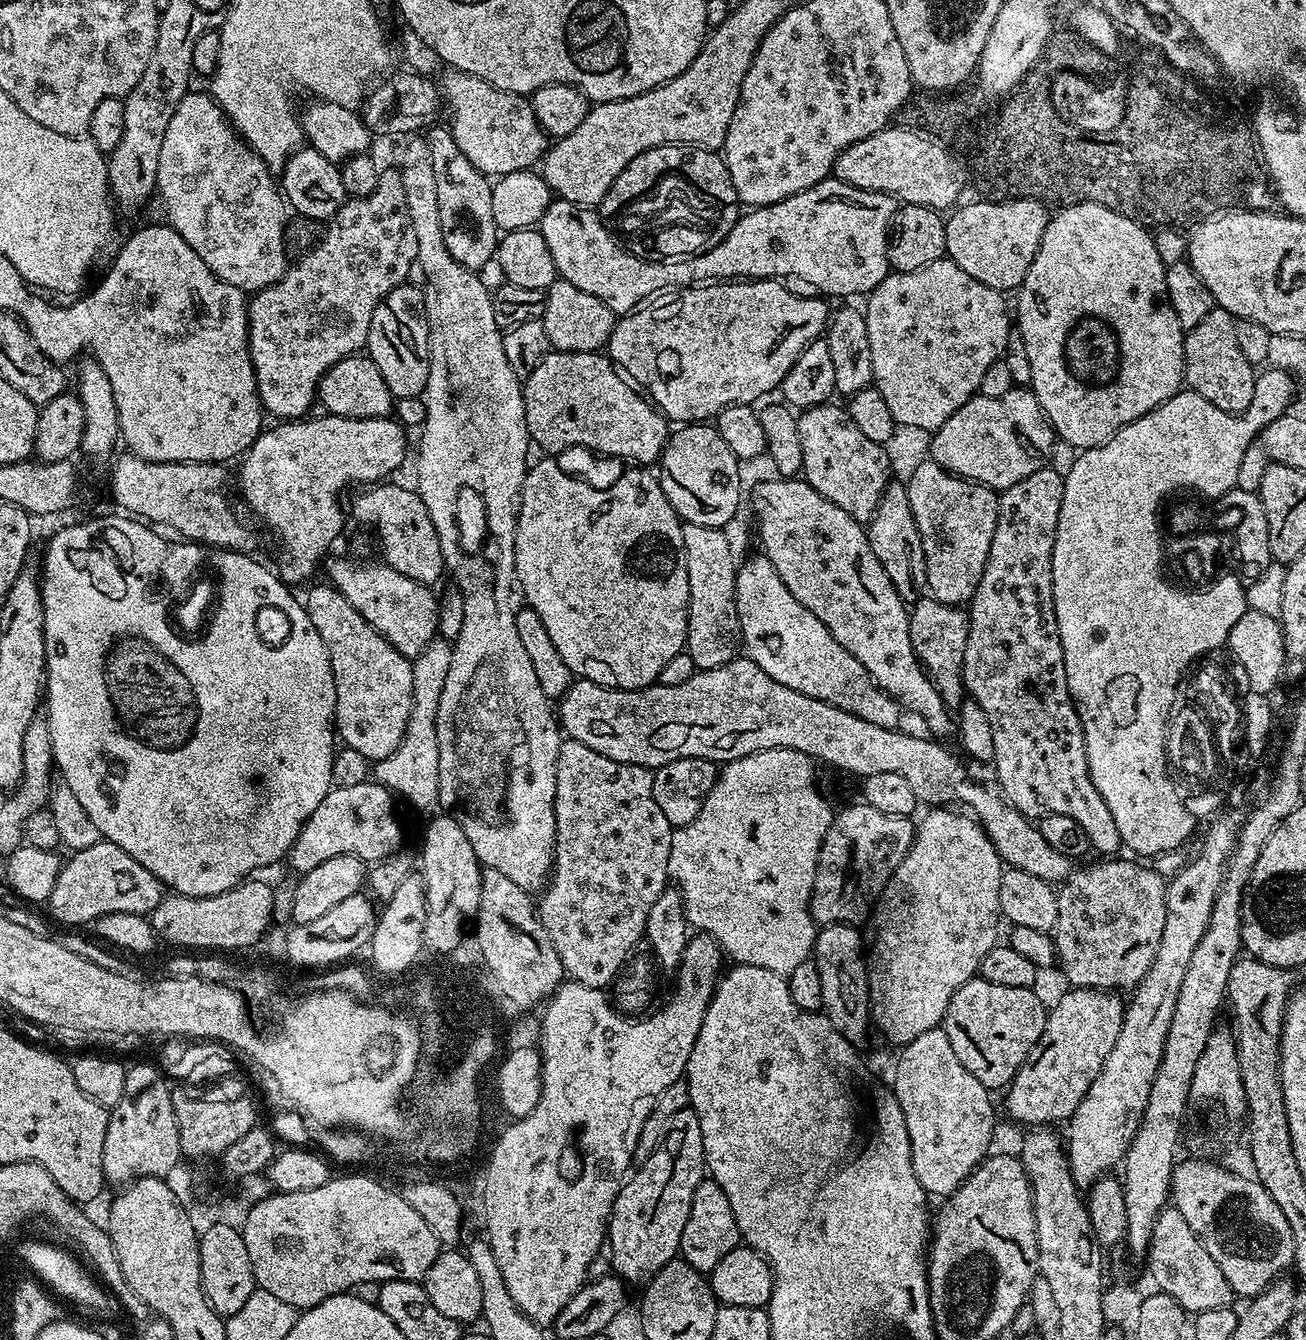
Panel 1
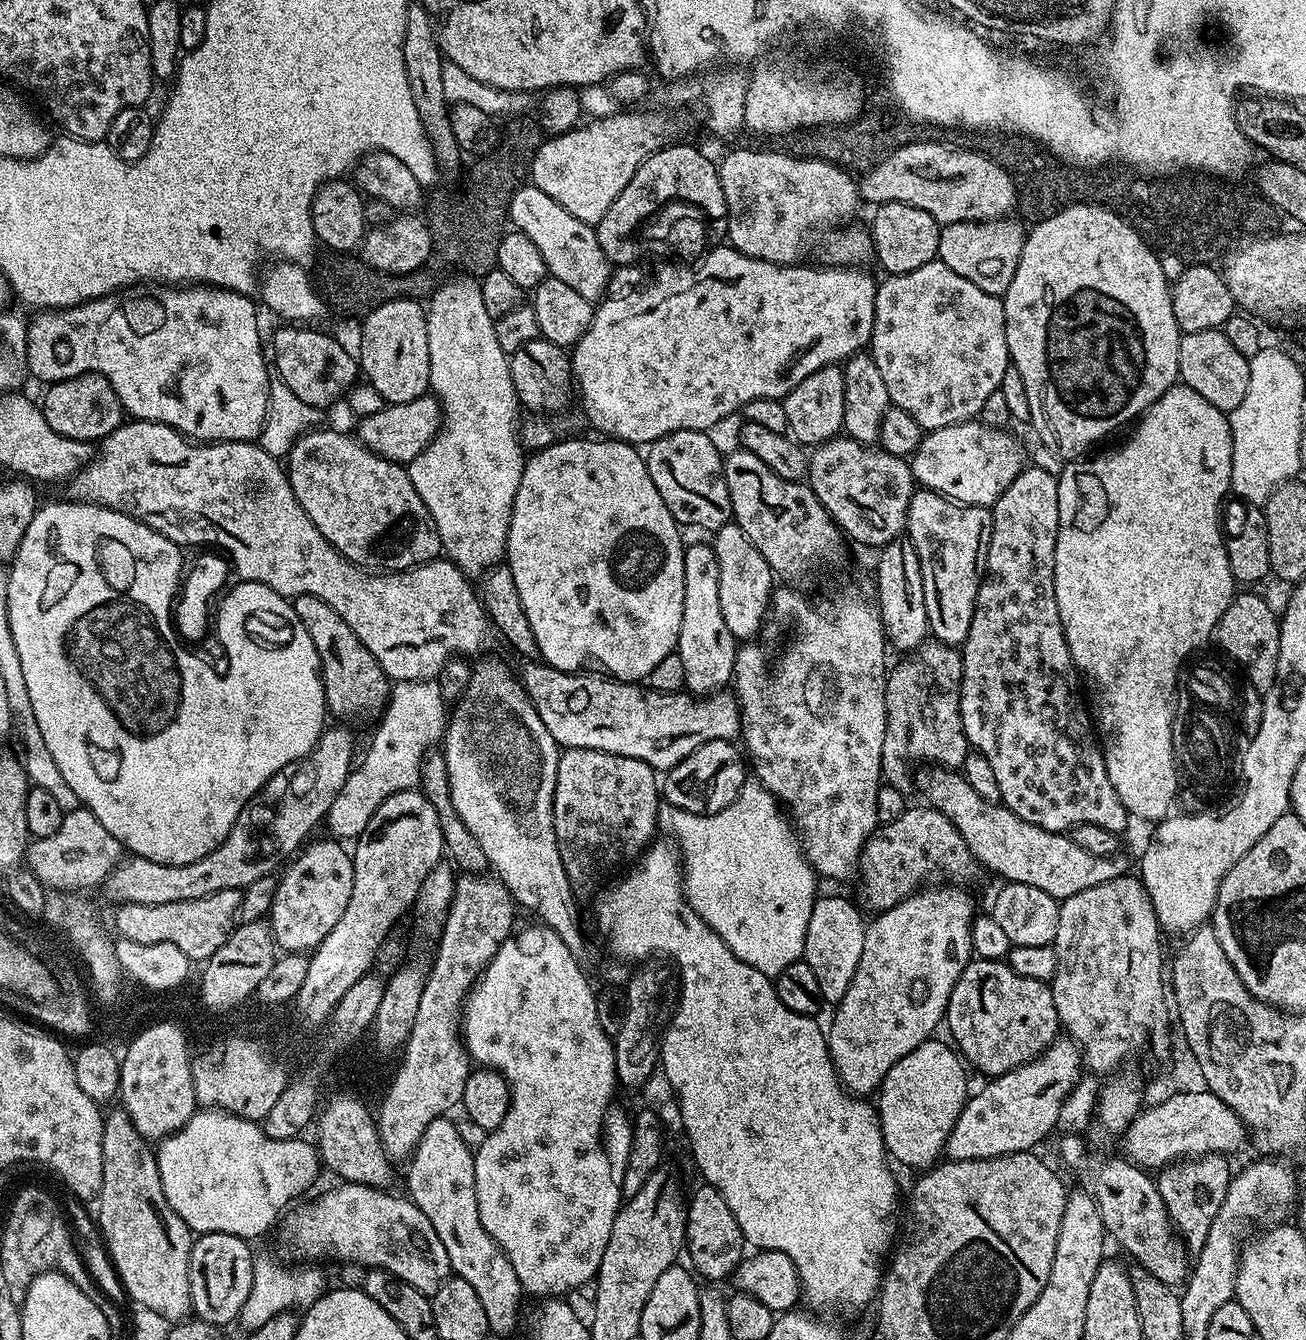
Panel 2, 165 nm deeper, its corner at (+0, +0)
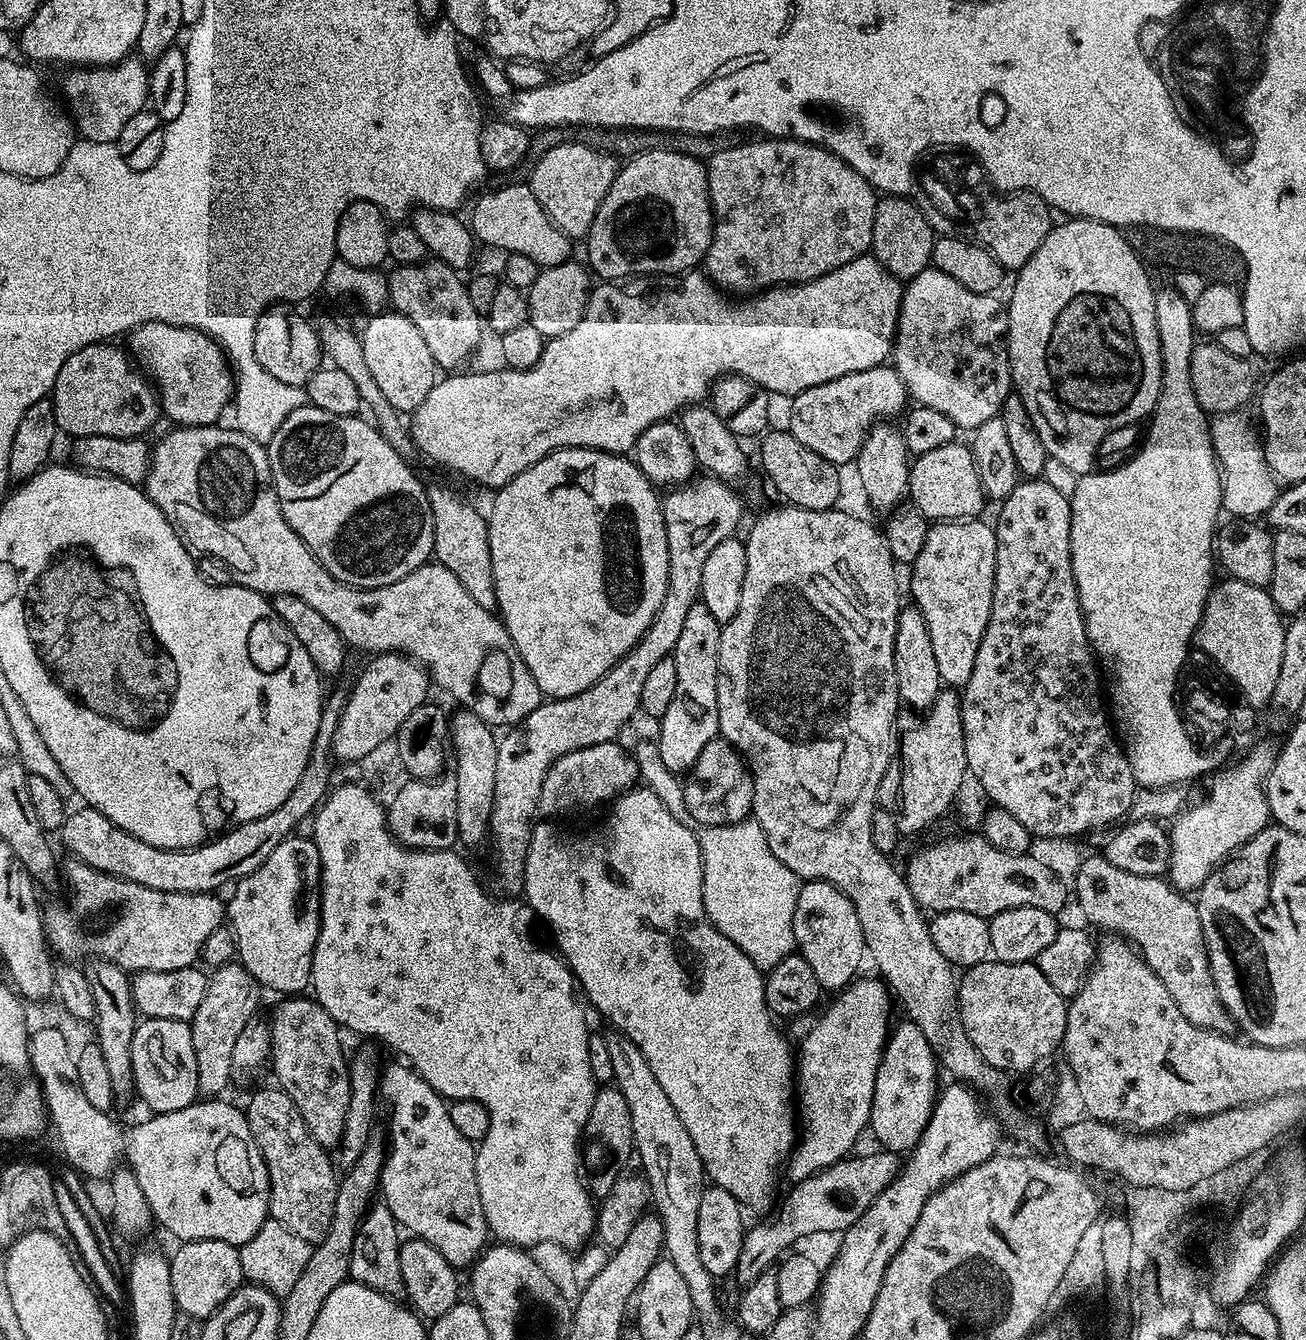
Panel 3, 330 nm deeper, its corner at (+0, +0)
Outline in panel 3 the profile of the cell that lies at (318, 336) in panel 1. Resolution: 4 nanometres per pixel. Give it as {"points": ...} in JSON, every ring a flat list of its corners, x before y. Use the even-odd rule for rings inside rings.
{"points":[[425,262,423,264,406,264,393,267,388,276,389,301,391,307,402,316,408,316,414,326,422,333,422,338,426,338,426,347,434,358,437,369,440,370,460,370,464,364,476,352,476,347,480,344,480,328,482,332,482,314,474,310,474,305,470,302,467,283,462,279,461,273,450,267,449,264,439,262]]}

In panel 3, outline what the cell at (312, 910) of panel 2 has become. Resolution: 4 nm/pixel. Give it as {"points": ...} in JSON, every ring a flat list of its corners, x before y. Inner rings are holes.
{"points":[[300,835,287,836,254,874,243,877,231,889,232,897,226,900,226,920,236,939,238,963,261,989,284,992,280,994,300,994,311,985,312,955,320,929,320,859,315,840]]}

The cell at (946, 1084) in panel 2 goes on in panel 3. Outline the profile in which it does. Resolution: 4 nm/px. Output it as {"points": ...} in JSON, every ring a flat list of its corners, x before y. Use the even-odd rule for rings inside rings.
{"points":[[904,1018,900,1025,891,1029,888,1043,884,1046,882,1062,878,1066,878,1078,874,1082,874,1102,872,1103,872,1118,870,1132,876,1135,876,1140,881,1149,897,1154,907,1154,922,1138,926,1126,932,1117,932,1111,936,1105,938,1087,936,1088,936,1072,938,1073,938,1061,930,1042,922,1034,922,1030,914,1021]]}

